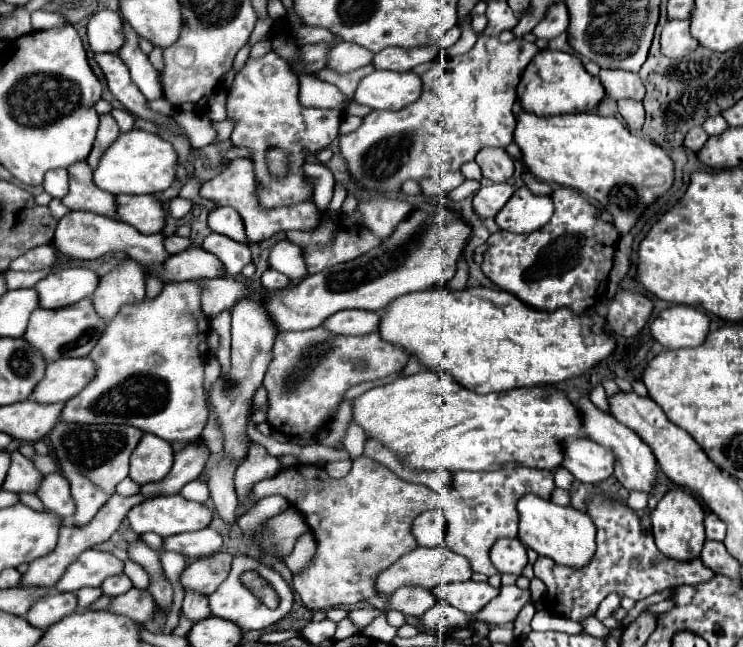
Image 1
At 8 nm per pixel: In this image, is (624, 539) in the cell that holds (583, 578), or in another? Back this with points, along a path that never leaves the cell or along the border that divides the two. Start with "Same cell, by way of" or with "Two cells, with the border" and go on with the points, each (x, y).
Same cell, by way of (603, 579), (626, 563)

